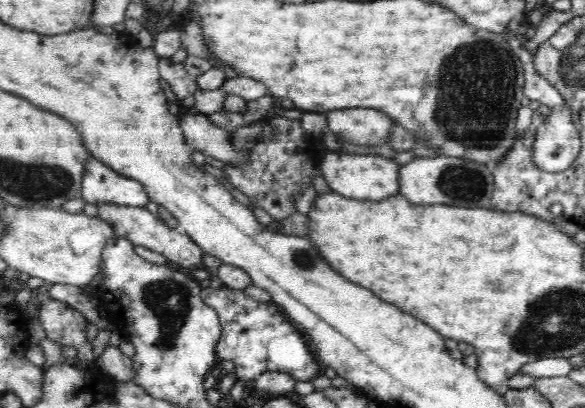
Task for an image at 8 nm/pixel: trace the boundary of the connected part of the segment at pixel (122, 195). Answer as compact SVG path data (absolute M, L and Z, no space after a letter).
M89 153L82 164L81 197L86 203L111 202L146 207L150 201L145 184L124 176Z

